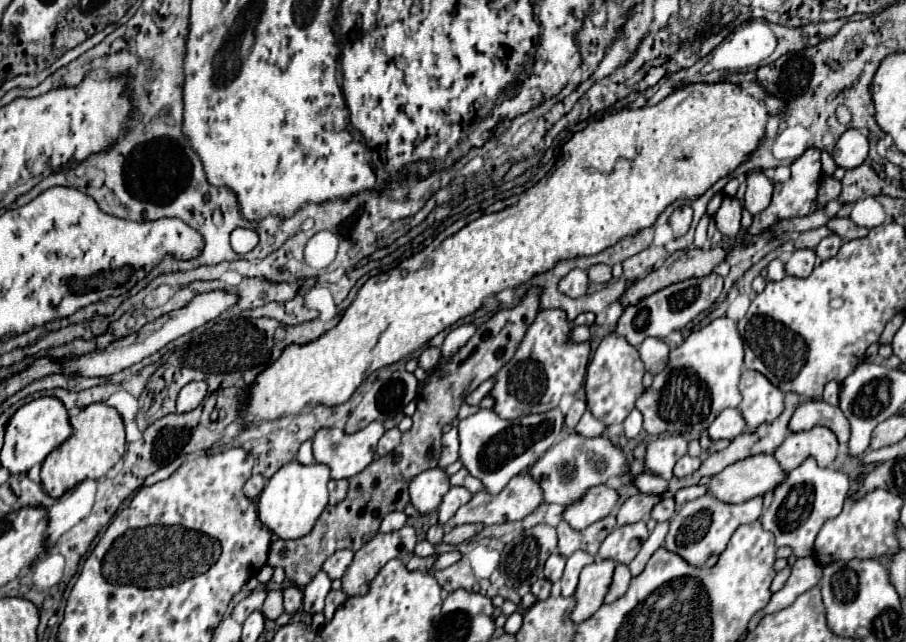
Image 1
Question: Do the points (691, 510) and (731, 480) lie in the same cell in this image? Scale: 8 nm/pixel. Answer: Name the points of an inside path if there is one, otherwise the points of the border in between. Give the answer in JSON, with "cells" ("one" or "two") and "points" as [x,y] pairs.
{"cells":"two","points":[[707,492],[721,502],[729,504],[744,503],[744,501],[748,501],[752,497],[762,496]]}

